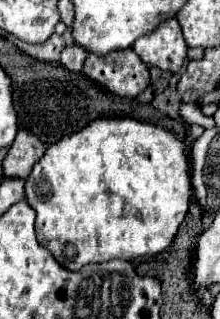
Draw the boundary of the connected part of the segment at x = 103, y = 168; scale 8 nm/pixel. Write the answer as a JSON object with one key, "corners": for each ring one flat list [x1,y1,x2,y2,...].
{"corners":[[96,118,92,120,88,126,84,126,82,130,64,136,62,140,54,142,44,156,36,162,36,166,32,168,30,176,26,178,26,202,36,210,38,218,36,218,36,236,42,248,46,248,48,252,52,252,52,256,66,268,66,270,80,270,86,264,92,262,108,262,114,258,120,260,134,260,138,256,146,256,146,254,158,254,162,250,166,250,178,230,178,226,182,224,186,212,188,212,188,200,190,200,190,176,188,176,188,164,186,164,186,156,184,156,184,144,168,130,146,124,146,122,138,122,134,118]]}

